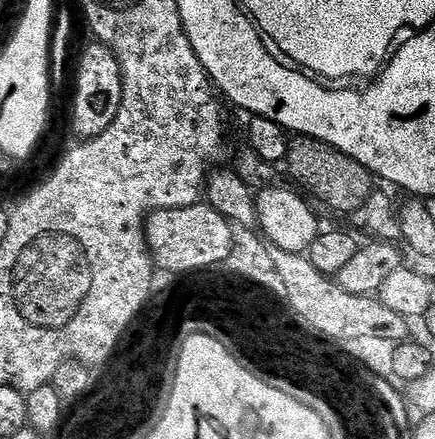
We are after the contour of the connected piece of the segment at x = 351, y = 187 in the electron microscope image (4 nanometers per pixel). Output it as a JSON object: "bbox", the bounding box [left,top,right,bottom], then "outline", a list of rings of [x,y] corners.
{"bbox":[287,138,374,213],"outline":[[[293,138],[288,144],[287,165],[289,173],[305,187],[303,190],[317,204],[318,202],[325,203],[336,211],[354,213],[363,208],[372,195],[372,183],[374,184],[372,172],[367,171],[358,161],[354,161],[354,157],[346,157],[346,153],[317,139]]]}

